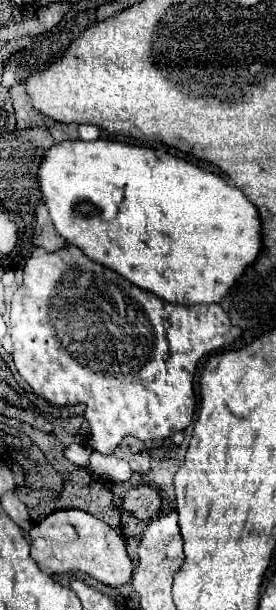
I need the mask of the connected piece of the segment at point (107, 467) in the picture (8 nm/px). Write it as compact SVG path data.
M99 452L91 454L89 470L95 472L97 476L113 480L113 482L127 482L131 478L131 468L125 460L119 460L115 456L103 456Z

